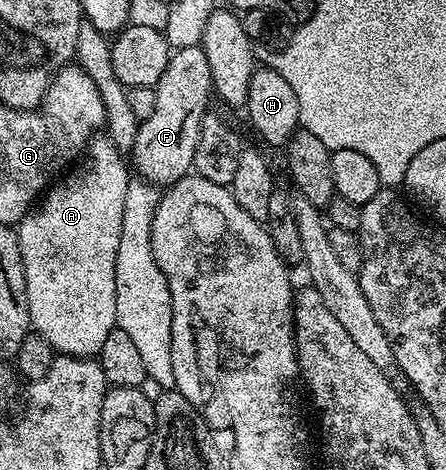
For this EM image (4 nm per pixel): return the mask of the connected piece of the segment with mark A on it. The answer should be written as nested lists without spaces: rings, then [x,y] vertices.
[[[96,136],[87,143],[87,149],[74,170],[75,174],[68,173],[64,182],[56,181],[42,195],[41,205],[28,212],[22,222],[18,223],[17,233],[25,268],[25,292],[31,330],[49,340],[56,354],[68,354],[74,358],[95,358],[101,344],[105,344],[105,336],[117,329],[115,265],[117,248],[121,244],[125,192],[133,178],[124,155],[107,136]]]

